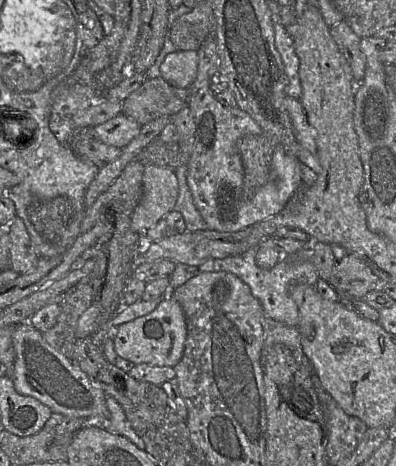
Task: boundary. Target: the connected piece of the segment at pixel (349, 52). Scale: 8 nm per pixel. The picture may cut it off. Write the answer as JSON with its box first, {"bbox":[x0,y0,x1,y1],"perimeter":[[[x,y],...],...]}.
{"bbox":[330,20,366,83],"perimeter":[[[344,20],[330,27],[330,34],[349,63],[354,80],[356,83],[361,82],[366,69],[366,58],[360,48],[361,38],[354,33]]]}

